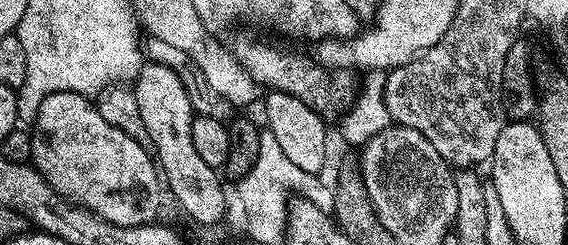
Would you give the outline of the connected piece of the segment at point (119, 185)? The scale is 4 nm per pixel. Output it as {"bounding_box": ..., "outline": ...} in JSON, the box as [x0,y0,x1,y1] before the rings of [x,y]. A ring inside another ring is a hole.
{"bounding_box":[30,91,164,227],"outline":[[[61,91],[44,97],[40,113],[32,124],[30,140],[32,165],[47,179],[52,189],[56,189],[56,193],[60,193],[60,197],[68,202],[96,213],[96,217],[112,225],[131,227],[152,223],[159,218],[158,210],[162,207],[164,187],[151,152],[141,147],[132,137],[128,137],[128,133],[116,129],[116,125],[108,125],[108,121],[100,117],[97,106],[87,96]]]}

